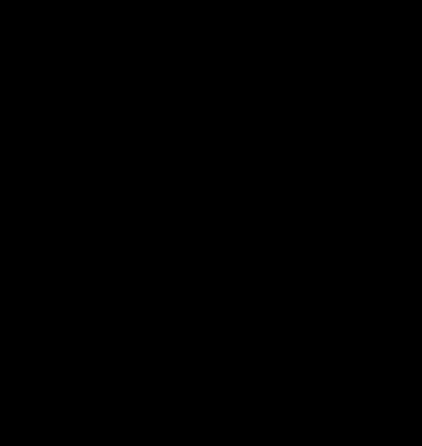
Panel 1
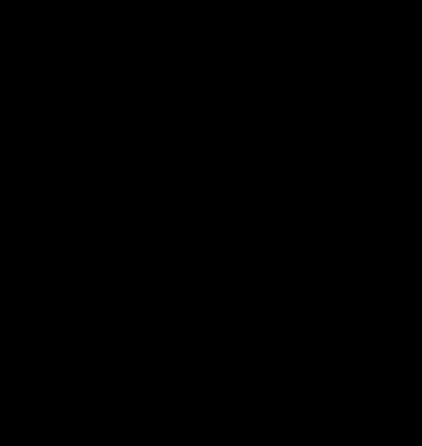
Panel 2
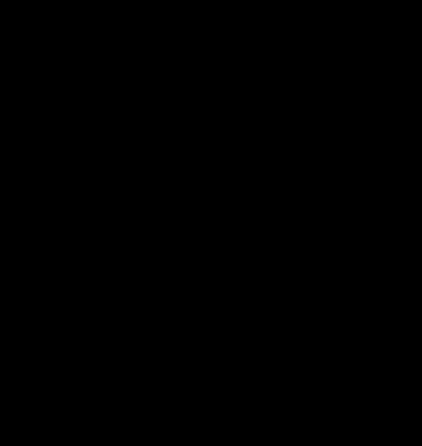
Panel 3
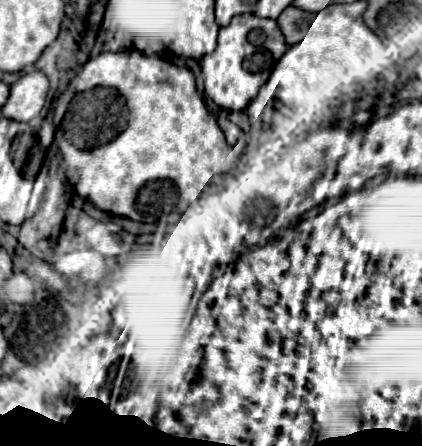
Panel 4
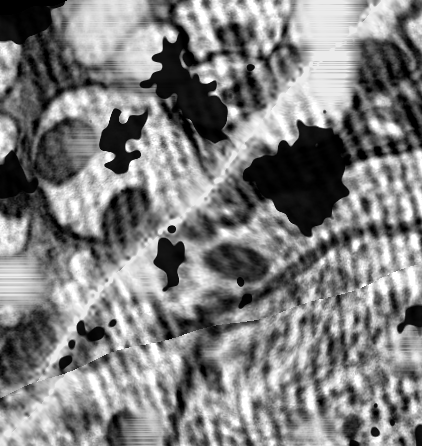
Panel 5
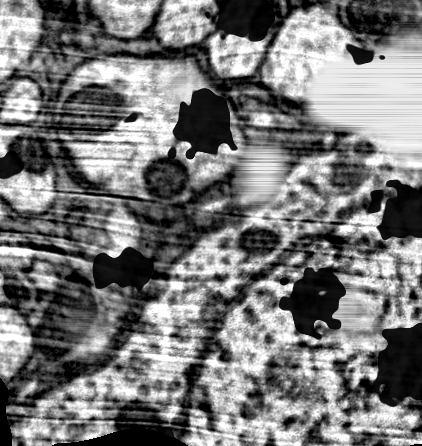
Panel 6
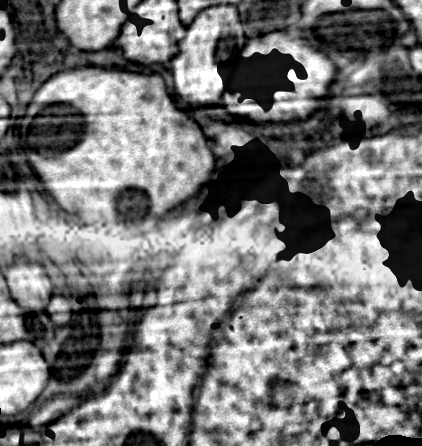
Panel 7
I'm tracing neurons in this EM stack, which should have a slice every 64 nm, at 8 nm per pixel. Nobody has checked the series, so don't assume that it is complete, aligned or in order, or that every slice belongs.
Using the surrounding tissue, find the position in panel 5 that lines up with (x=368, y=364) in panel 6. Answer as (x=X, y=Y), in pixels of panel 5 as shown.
(x=354, y=401)

